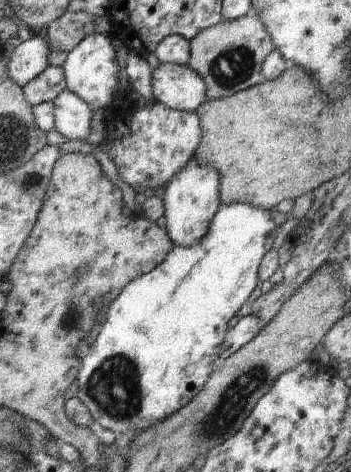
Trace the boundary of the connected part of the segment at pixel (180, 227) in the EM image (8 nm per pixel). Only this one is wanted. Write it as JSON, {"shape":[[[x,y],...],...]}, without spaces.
{"shape":[[[195,158],[165,186],[163,205],[170,240],[180,247],[195,245],[207,235],[213,216],[221,207],[220,181],[216,169],[201,165]]]}

